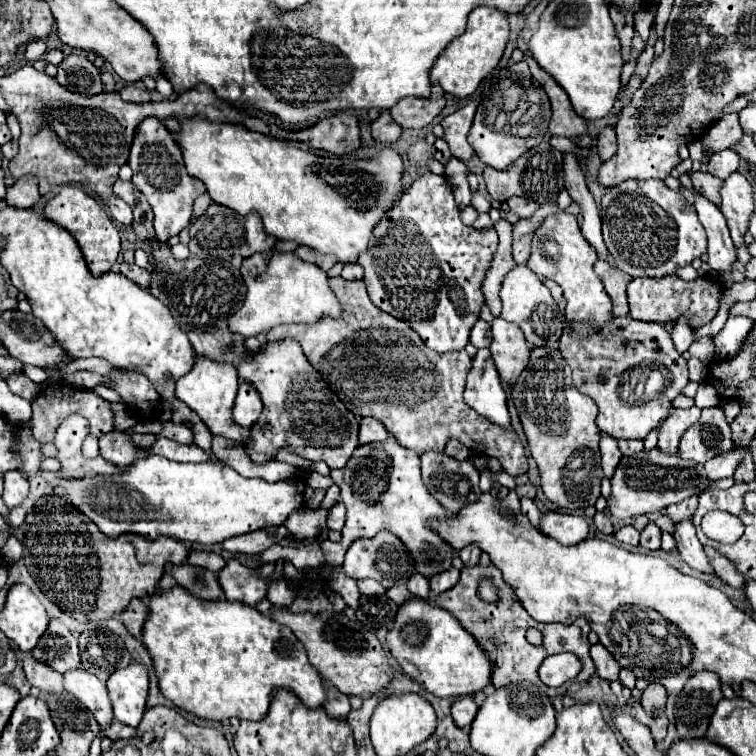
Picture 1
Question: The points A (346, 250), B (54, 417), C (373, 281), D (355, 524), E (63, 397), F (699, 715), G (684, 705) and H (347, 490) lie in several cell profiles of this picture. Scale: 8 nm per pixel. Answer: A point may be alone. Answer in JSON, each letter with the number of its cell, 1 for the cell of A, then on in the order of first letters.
{"A":1,"B":2,"C":3,"D":4,"E":2,"F":5,"G":5,"H":4}

